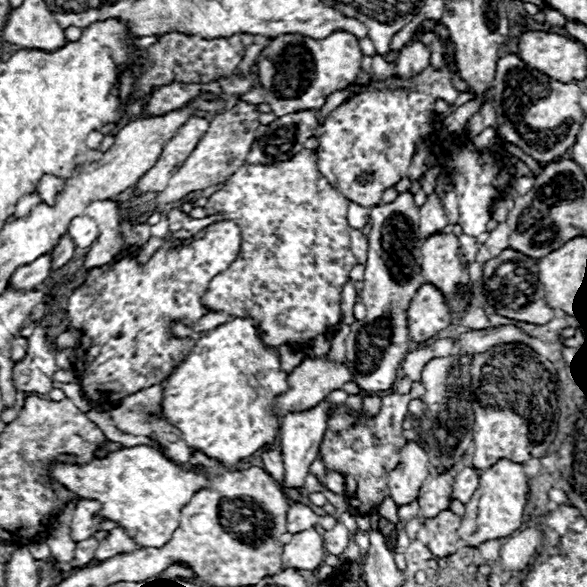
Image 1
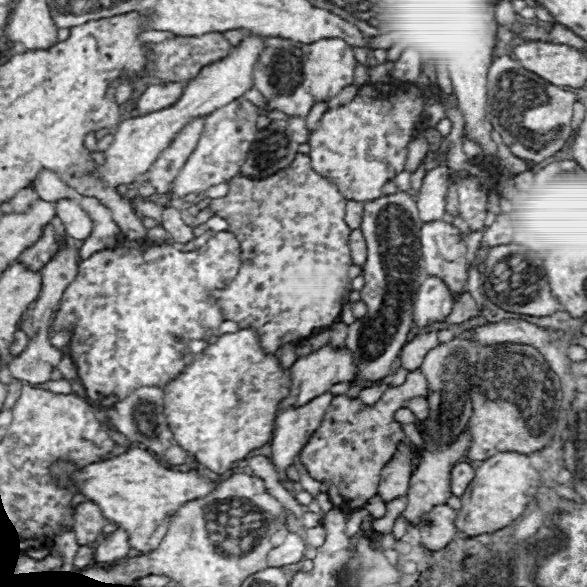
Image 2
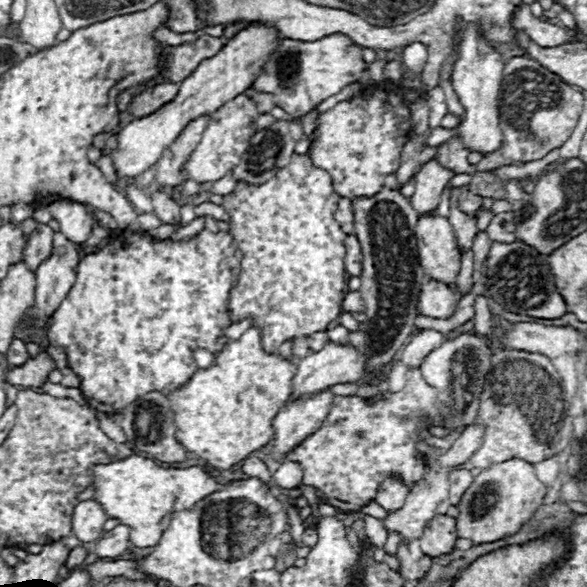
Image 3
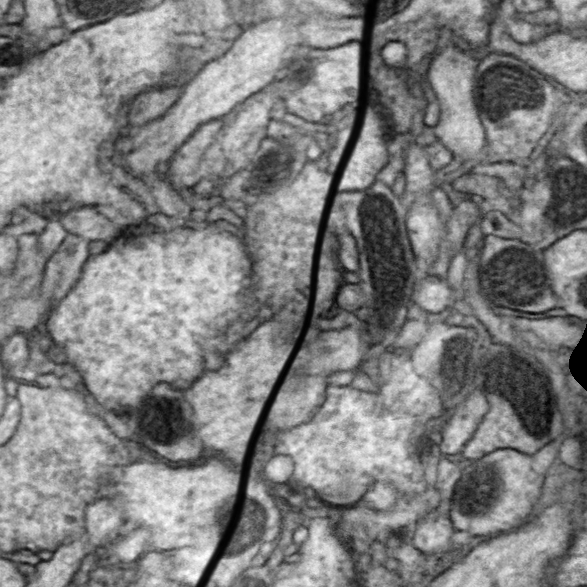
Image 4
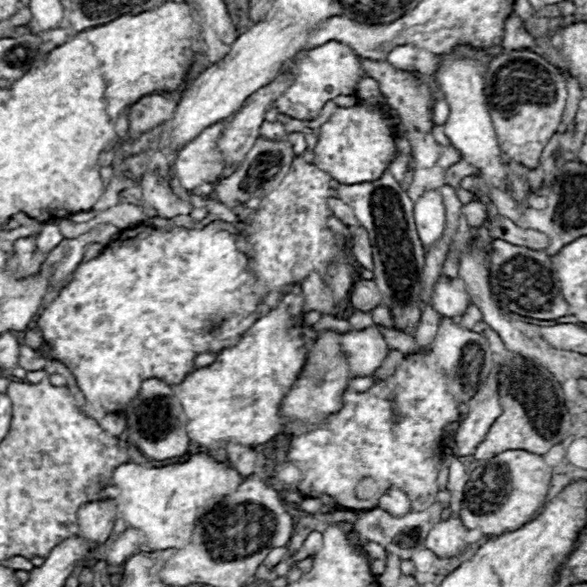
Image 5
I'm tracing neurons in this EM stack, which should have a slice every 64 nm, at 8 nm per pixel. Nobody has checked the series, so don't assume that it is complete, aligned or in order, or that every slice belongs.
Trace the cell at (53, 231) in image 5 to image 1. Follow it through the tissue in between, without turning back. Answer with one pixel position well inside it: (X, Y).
(27, 277)

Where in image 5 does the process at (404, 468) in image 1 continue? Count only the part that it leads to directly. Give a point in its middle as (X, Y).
(395, 501)

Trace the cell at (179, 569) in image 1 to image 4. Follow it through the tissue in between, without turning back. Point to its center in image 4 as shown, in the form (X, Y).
(104, 575)

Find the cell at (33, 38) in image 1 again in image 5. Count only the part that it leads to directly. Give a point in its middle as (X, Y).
(47, 10)

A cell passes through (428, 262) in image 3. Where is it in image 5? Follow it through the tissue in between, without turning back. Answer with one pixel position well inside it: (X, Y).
(430, 213)

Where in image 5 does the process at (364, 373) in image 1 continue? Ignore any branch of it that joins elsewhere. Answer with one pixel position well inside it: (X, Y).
(384, 211)

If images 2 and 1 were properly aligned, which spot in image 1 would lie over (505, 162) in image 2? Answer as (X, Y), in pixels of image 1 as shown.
(508, 162)

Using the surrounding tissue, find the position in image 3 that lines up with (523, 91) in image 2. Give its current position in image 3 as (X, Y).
(537, 92)

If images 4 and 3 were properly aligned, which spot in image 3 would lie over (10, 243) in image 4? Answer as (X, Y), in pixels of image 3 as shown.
(1, 245)

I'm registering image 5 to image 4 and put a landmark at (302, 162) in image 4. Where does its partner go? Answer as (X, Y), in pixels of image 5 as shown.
(291, 156)

